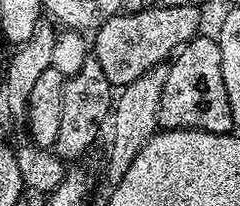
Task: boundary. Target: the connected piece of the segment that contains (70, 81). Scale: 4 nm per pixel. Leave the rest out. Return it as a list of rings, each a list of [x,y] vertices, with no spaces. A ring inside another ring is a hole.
[[[89,54],[74,75],[65,79],[62,86],[62,114],[58,125],[58,138],[54,138],[51,151],[59,160],[76,162],[92,148],[96,139],[101,139],[109,119],[114,99],[114,85],[106,78],[95,55]]]

